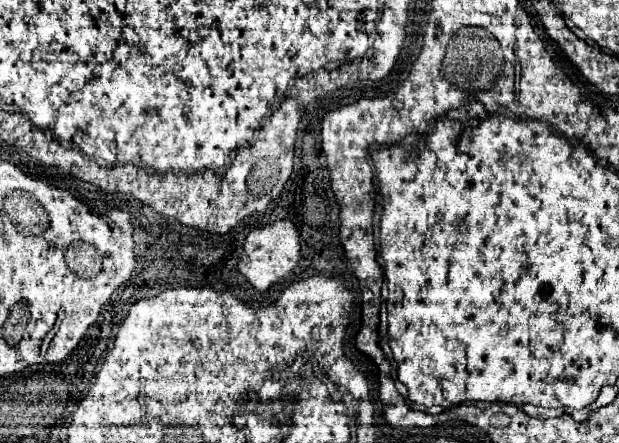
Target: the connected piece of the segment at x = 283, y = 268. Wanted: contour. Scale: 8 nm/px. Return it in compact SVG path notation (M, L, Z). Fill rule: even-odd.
M290 218L276 220L264 228L252 230L244 240L244 254L238 264L238 270L248 278L248 282L264 292L276 282L280 282L286 274L290 274L300 260L300 234Z

